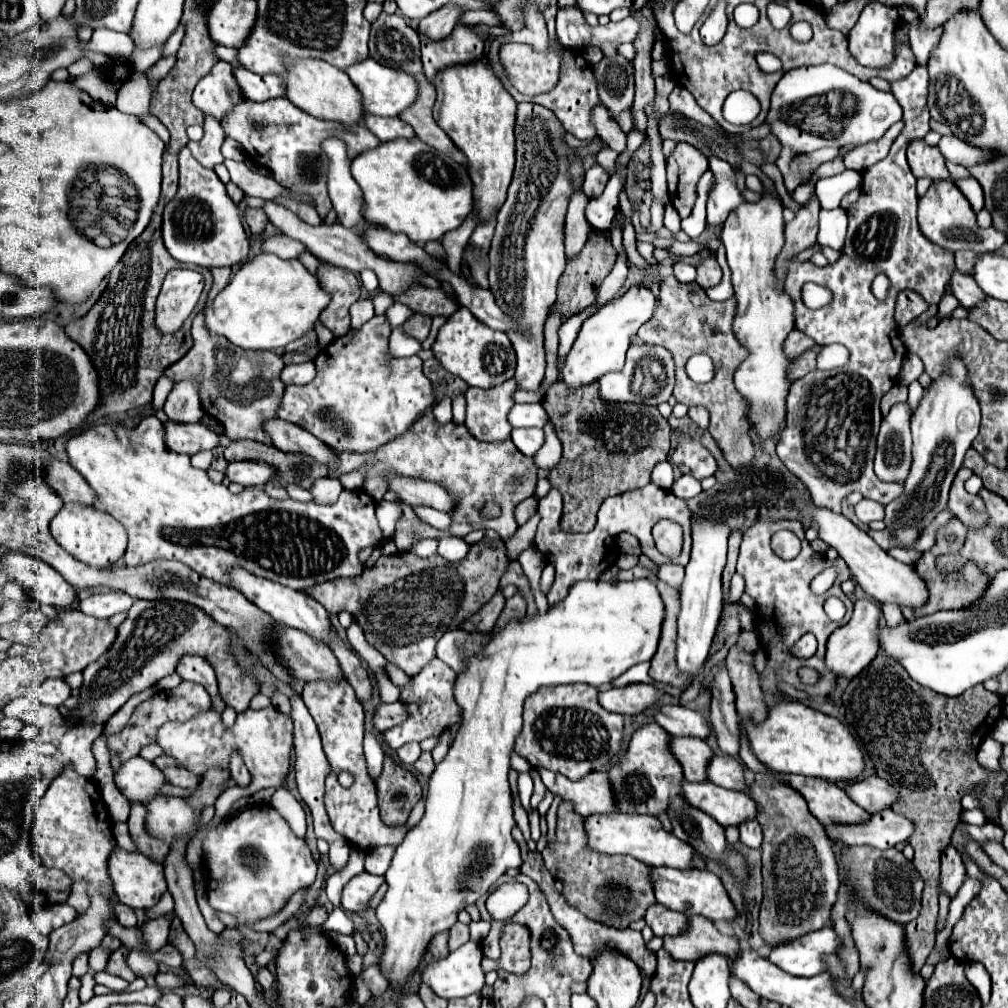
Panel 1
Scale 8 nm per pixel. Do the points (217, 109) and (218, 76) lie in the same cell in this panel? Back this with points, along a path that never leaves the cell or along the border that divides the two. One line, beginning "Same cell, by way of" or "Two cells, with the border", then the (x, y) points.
Same cell, by way of (218, 108)

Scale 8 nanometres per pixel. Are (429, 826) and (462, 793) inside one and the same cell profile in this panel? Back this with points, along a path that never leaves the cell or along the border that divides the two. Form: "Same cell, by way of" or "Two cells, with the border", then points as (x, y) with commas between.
Same cell, by way of (446, 809)

